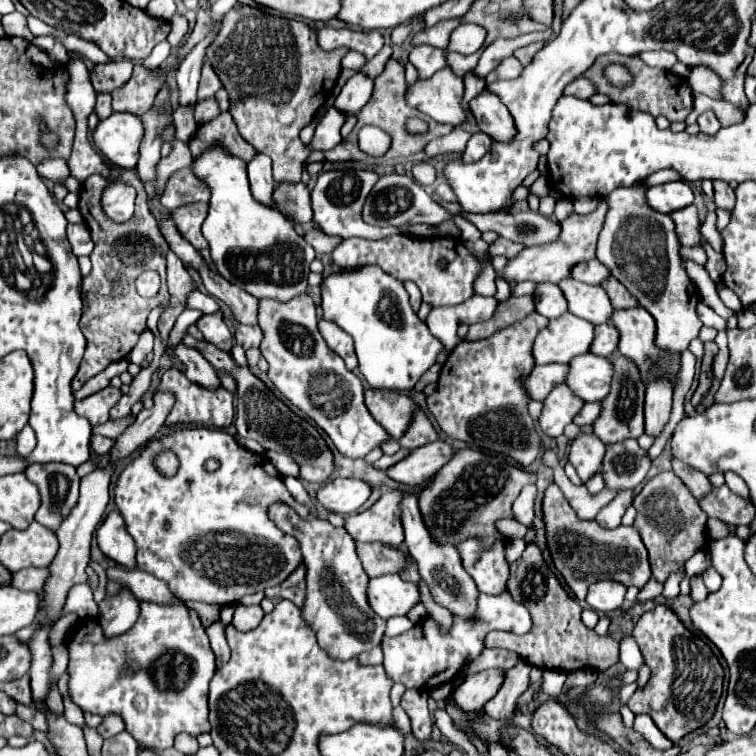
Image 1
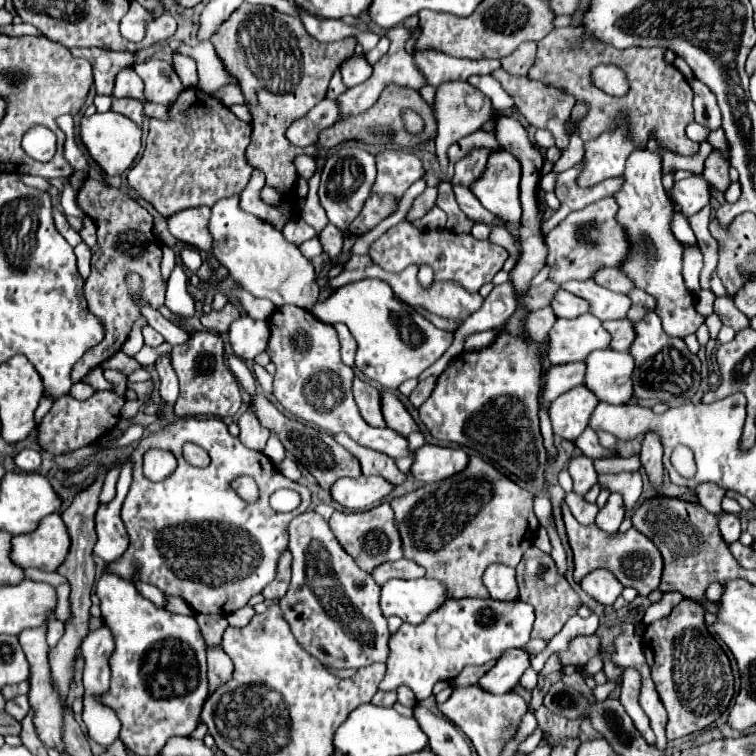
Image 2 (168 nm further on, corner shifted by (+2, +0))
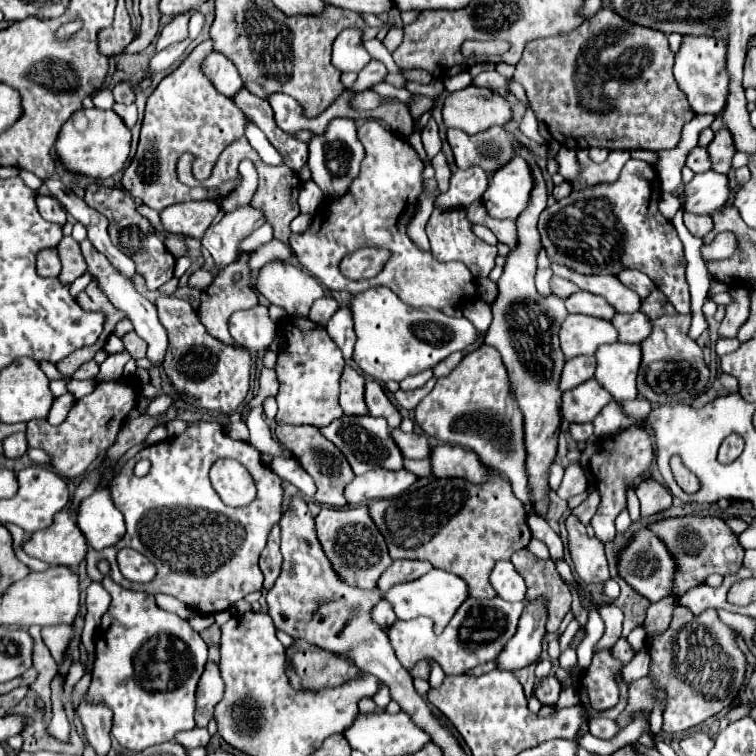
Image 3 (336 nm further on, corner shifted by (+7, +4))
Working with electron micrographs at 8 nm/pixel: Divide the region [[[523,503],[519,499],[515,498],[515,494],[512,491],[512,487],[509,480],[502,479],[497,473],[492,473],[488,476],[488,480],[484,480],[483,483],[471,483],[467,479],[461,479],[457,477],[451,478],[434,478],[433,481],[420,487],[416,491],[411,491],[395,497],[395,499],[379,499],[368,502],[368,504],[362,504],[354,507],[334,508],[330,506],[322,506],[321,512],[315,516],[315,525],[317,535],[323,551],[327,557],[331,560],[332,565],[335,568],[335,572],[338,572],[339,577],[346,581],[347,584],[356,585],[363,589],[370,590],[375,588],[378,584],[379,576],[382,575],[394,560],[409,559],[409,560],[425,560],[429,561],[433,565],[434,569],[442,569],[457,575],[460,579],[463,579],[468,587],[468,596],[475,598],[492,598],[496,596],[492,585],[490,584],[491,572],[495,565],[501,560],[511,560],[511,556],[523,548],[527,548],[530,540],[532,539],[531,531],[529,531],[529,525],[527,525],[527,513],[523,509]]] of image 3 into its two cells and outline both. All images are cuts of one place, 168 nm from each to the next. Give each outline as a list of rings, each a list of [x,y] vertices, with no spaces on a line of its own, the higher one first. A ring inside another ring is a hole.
[[[492,473],[488,476],[488,480],[484,480],[483,483],[471,483],[467,479],[461,479],[457,477],[451,478],[434,478],[433,481],[427,483],[426,485],[420,487],[416,491],[411,491],[395,497],[395,499],[379,499],[373,500],[366,504],[369,509],[372,519],[381,531],[383,537],[387,542],[387,547],[389,550],[389,556],[393,560],[409,559],[409,560],[425,560],[429,561],[433,565],[434,569],[442,569],[442,571],[447,571],[457,575],[460,579],[463,579],[468,587],[468,596],[475,598],[492,598],[496,596],[496,591],[494,591],[492,585],[490,584],[491,572],[495,565],[501,560],[511,560],[511,556],[523,548],[527,548],[530,540],[532,539],[531,531],[529,531],[529,525],[527,525],[527,513],[523,509],[523,503],[519,499],[515,498],[515,494],[512,491],[512,487],[509,480],[502,479],[497,473]]]
[[[366,504],[344,508],[322,506],[321,512],[315,516],[315,525],[323,551],[331,560],[335,572],[347,584],[368,590],[375,588],[379,576],[393,564],[387,542],[375,525]]]

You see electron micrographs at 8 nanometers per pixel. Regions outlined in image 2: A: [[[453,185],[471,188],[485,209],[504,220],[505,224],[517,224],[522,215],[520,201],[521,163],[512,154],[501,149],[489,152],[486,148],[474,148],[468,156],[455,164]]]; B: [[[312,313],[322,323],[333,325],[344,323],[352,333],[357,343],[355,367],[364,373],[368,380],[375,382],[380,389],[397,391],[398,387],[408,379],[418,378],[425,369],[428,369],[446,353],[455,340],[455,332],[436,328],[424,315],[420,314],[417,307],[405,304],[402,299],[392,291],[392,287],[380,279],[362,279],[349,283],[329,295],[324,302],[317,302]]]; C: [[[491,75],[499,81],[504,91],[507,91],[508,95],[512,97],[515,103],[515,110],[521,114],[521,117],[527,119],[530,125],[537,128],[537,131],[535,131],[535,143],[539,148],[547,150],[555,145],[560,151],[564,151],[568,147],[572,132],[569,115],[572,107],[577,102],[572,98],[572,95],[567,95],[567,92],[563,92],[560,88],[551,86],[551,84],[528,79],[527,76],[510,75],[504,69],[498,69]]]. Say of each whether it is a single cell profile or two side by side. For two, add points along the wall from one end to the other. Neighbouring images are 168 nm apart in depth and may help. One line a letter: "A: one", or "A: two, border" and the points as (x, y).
A: two, border (490, 152), (483, 172), (471, 187)
B: one
C: two, border (537, 128), (547, 129), (551, 133), (555, 144)

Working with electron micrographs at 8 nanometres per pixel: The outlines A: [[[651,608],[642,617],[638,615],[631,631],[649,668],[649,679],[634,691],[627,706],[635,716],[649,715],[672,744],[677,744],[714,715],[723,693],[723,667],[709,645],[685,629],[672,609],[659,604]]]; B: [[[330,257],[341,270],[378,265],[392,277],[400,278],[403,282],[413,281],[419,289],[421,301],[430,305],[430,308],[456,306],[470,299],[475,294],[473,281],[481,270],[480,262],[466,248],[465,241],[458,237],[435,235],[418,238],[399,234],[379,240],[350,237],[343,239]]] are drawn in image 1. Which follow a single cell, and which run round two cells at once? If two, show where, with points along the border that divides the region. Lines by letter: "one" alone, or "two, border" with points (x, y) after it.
A: one
B: one

